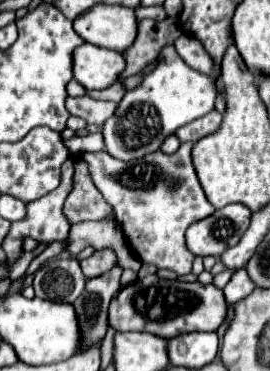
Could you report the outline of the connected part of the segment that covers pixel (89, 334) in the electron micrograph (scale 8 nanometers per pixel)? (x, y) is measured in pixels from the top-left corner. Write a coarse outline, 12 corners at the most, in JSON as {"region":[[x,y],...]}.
{"region":[[119,265],[87,279],[73,307],[79,353],[107,333],[107,307],[121,289]]}

